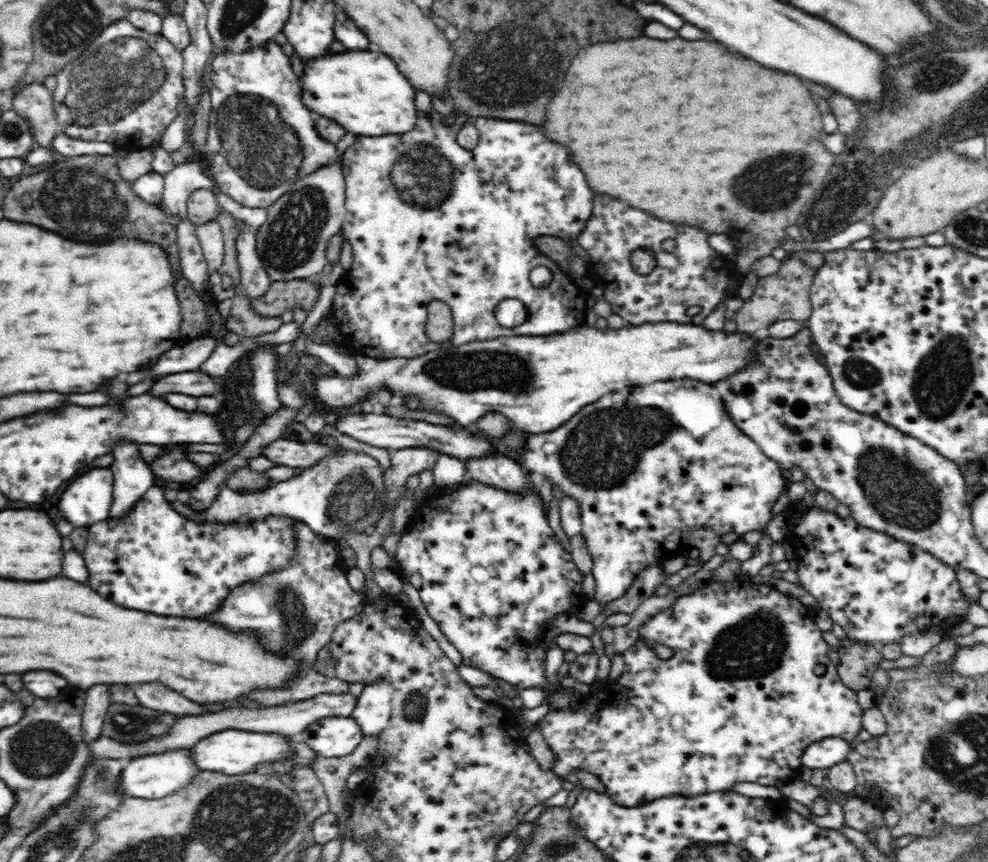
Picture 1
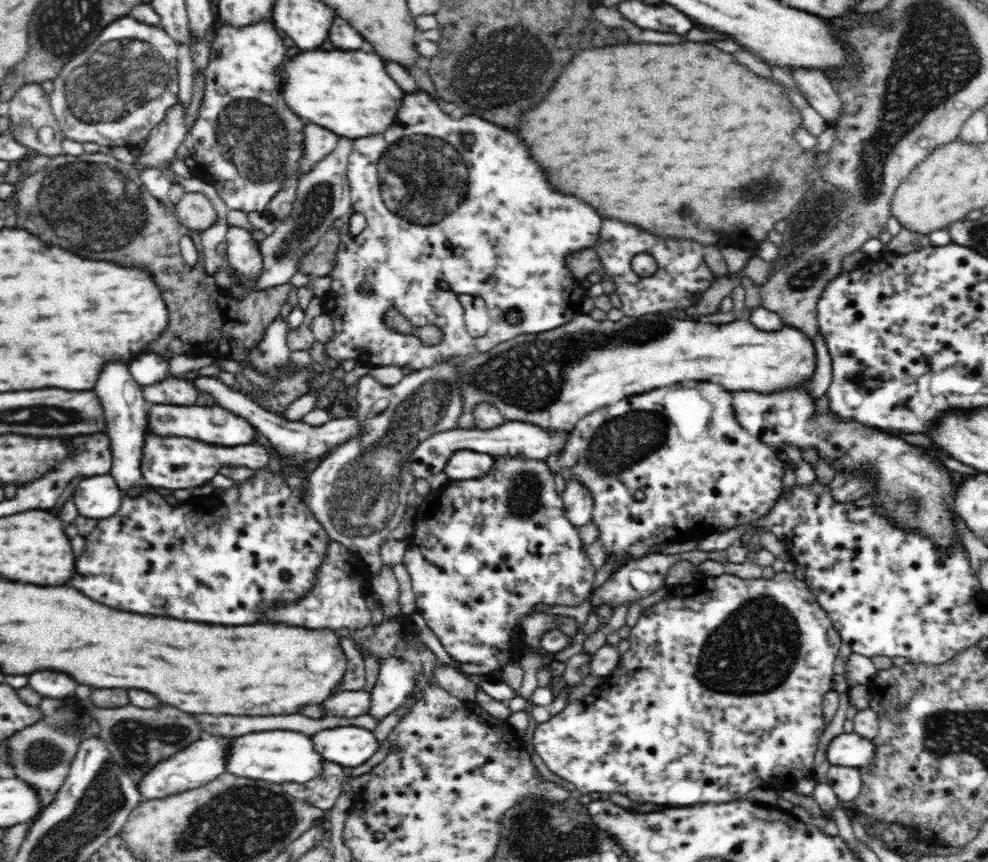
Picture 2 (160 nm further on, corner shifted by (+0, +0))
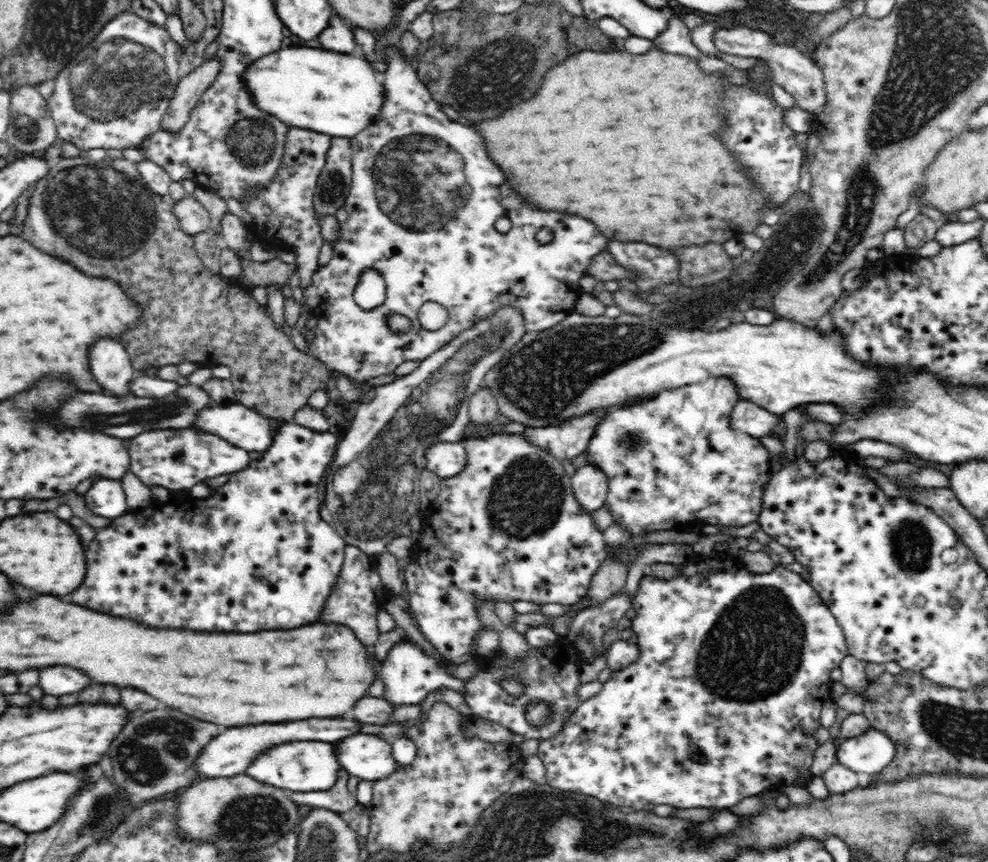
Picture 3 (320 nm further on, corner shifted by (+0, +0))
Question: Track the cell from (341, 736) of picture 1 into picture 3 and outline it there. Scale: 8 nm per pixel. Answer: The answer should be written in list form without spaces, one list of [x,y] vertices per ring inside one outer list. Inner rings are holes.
[[[365,733],[354,734],[354,736],[348,736],[344,740],[332,742],[332,747],[336,751],[336,757],[340,761],[341,768],[348,771],[350,775],[360,777],[361,780],[384,780],[400,765],[393,757],[390,740],[382,736]]]

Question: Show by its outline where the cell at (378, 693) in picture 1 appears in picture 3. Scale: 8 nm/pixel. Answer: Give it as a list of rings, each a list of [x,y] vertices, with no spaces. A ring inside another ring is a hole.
[[[402,641],[398,642],[394,648],[388,651],[387,657],[380,662],[381,670],[379,672],[382,682],[384,682],[386,701],[396,706],[402,704],[421,704],[426,700],[430,692],[445,686],[450,690],[463,692],[464,683],[449,674],[447,667],[428,657],[426,652],[418,644]]]

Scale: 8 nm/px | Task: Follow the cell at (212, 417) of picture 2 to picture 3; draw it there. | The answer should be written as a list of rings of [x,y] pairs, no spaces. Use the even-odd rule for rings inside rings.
[[[231,401],[222,406],[211,405],[208,408],[204,408],[204,410],[198,410],[198,420],[196,420],[196,424],[192,426],[192,429],[200,429],[201,431],[212,433],[248,452],[265,453],[268,450],[268,446],[272,444],[272,440],[274,440],[274,432],[278,428],[278,423],[278,420],[264,416],[256,409]]]

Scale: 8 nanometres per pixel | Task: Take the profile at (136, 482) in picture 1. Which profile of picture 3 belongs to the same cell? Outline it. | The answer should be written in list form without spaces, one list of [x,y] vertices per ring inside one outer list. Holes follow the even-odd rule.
[[[112,338],[98,340],[98,344],[92,346],[88,362],[96,382],[106,394],[123,397],[131,393],[128,384],[132,382],[132,378],[142,376],[142,373],[134,369],[130,358],[124,346]]]

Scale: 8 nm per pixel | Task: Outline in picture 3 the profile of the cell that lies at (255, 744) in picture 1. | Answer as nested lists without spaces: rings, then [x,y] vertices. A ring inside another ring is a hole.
[[[290,742],[282,744],[274,750],[268,750],[252,766],[246,768],[244,774],[258,782],[269,784],[276,788],[286,789],[288,792],[314,792],[330,790],[338,780],[340,761],[332,744],[324,742]]]

